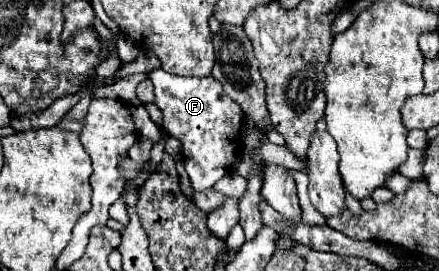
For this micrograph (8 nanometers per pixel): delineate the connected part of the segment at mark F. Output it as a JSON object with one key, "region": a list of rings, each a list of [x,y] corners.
{"region":[[[162,68],[152,70],[150,80],[154,84],[156,106],[164,114],[162,128],[178,138],[184,146],[182,160],[186,164],[188,178],[194,190],[208,190],[218,182],[226,172],[230,172],[236,154],[242,148],[242,108],[222,90],[222,84],[212,76],[206,78],[188,78],[174,76]]]}

